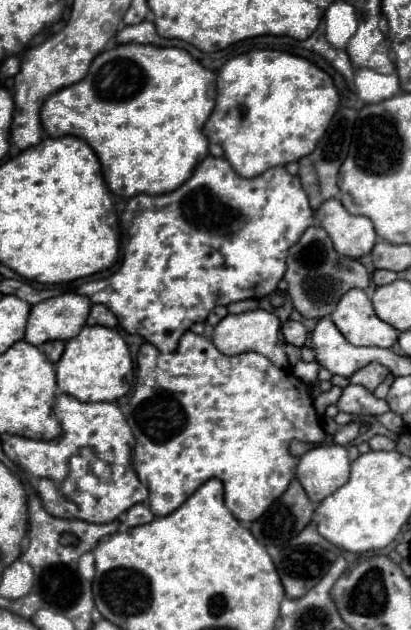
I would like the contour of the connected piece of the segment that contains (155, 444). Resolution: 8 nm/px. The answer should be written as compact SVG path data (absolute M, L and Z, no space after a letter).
M187 330L181 340L179 340L179 346L175 348L175 352L171 354L171 358L167 354L161 354L153 344L145 342L141 348L139 348L139 354L137 354L137 384L135 384L135 392L129 400L129 406L127 406L127 424L131 426L133 430L133 436L137 440L137 446L135 446L135 456L133 456L133 466L135 466L135 472L139 476L139 480L147 486L149 491L148 507L155 517L167 516L171 514L173 510L177 510L185 500L187 496L191 496L203 482L207 482L209 478L219 478L225 486L225 504L227 508L231 510L231 514L241 520L241 522L253 522L257 520L289 486L291 478L295 476L295 464L297 464L297 458L291 456L289 452L289 444L291 440L299 440L299 442L307 442L307 444L321 444L323 438L325 438L325 432L321 428L321 422L319 417L315 414L315 408L313 408L313 402L305 390L305 384L299 382L293 374L289 374L287 370L281 370L277 366L273 366L269 362L269 358L257 354L257 352L245 352L245 354L237 354L237 356L225 356L221 354L211 340L207 340L205 336L199 336L191 330Z

